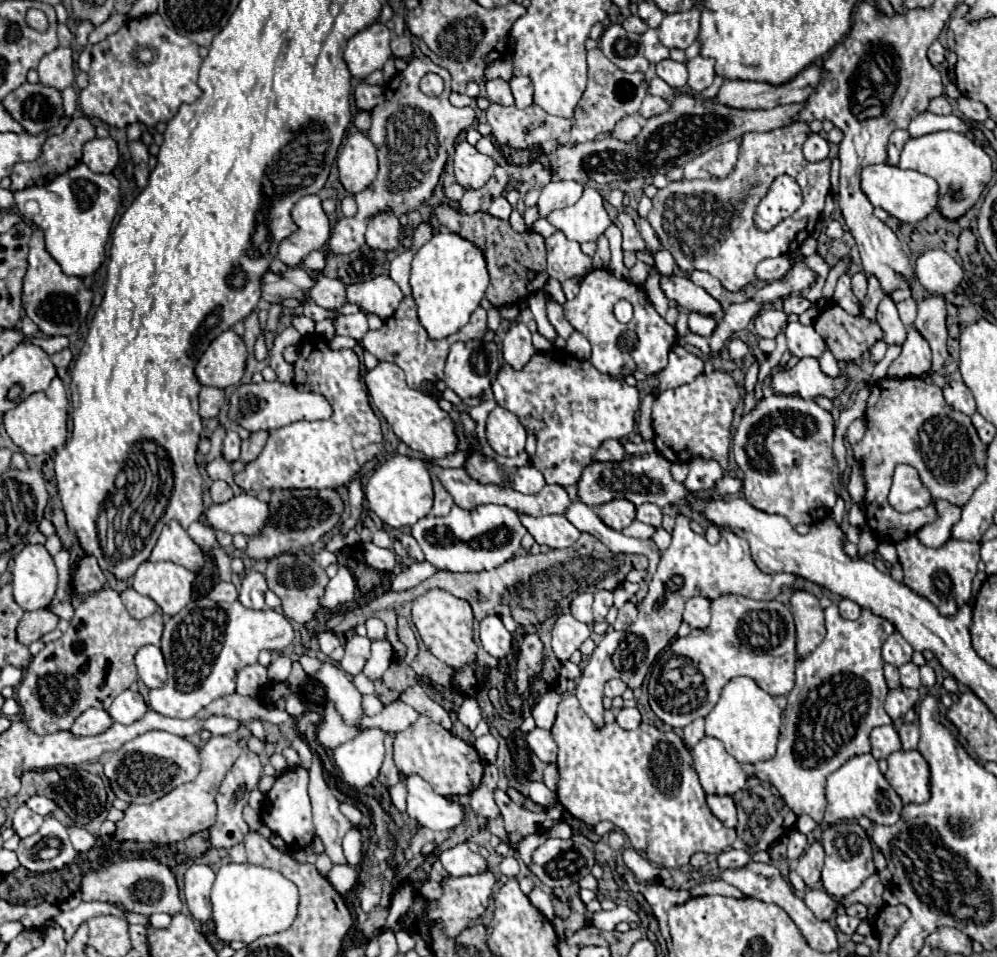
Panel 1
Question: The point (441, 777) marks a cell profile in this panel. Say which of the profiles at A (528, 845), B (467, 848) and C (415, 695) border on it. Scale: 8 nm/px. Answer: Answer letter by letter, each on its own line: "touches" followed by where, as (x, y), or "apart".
A: apart
B: apart
C: touches (434, 721)

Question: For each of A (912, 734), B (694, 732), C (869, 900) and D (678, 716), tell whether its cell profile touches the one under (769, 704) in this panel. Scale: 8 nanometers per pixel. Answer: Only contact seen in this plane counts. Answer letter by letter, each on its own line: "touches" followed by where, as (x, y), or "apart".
A: apart
B: touches (703, 727)
C: apart
D: touches (733, 678)

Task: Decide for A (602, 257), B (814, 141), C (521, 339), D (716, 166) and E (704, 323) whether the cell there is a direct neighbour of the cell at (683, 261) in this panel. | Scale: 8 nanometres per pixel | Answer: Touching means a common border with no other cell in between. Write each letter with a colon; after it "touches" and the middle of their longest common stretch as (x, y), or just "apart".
A: apart
B: touches (806, 159)
C: apart
D: touches (718, 178)
E: apart

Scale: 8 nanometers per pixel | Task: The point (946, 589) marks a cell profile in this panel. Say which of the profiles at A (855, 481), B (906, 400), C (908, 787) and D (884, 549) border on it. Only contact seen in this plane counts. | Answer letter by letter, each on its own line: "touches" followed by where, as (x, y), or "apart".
A: apart
B: touches (904, 539)
C: apart
D: touches (896, 552)

